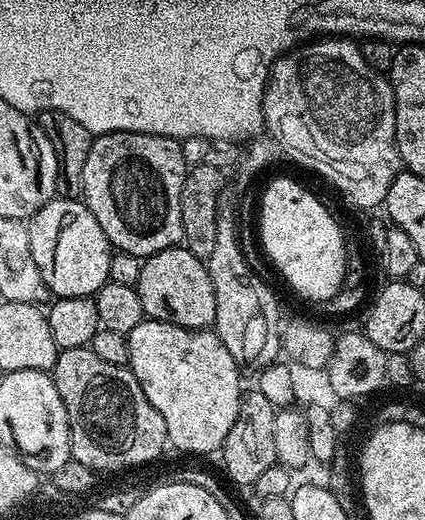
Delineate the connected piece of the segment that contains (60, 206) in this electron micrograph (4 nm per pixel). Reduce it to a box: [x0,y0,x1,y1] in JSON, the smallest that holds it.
[29,197,112,297]

